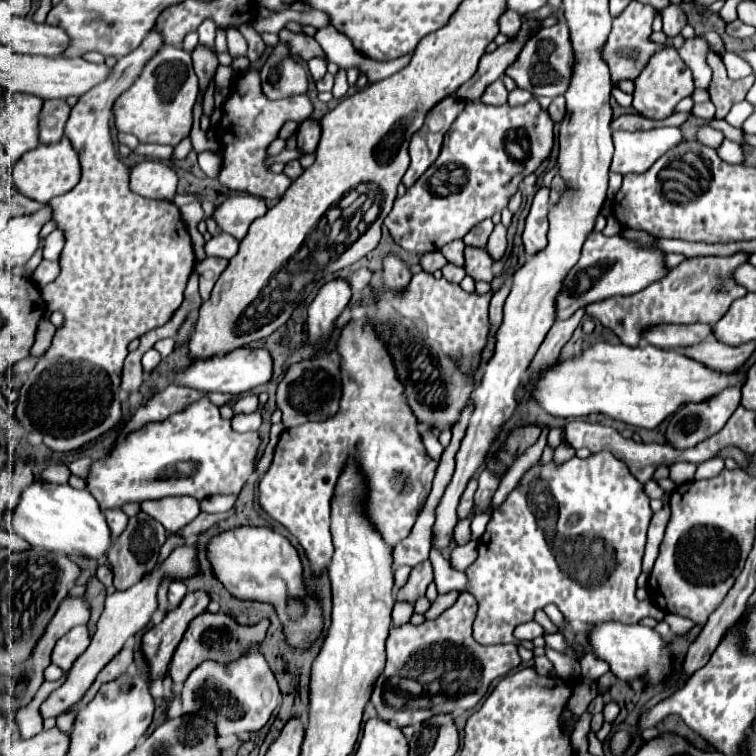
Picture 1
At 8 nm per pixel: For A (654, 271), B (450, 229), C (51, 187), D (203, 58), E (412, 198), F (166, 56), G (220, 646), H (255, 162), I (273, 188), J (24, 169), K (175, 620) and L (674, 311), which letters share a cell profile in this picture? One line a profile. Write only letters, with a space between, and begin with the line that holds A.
A
B E
C J
D
F
G
H I
K
L

